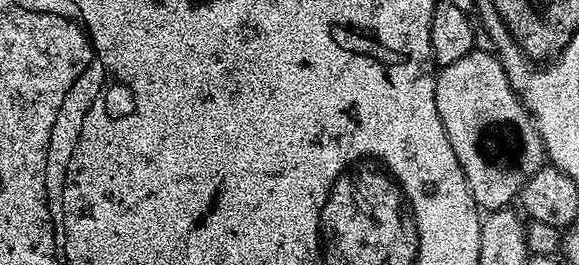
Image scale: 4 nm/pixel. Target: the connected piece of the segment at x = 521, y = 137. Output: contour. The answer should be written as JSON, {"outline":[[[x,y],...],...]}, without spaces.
{"outline":[[[473,49],[435,76],[437,116],[441,116],[453,152],[457,152],[475,205],[483,212],[510,207],[529,176],[545,165],[543,141],[534,118],[513,92],[498,57],[487,50]]]}

